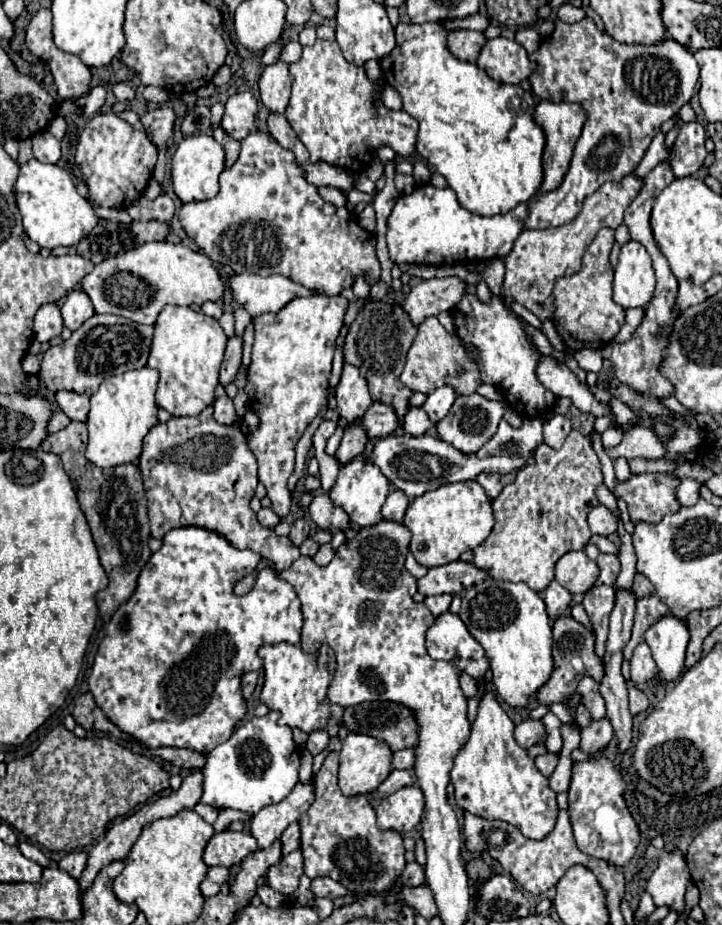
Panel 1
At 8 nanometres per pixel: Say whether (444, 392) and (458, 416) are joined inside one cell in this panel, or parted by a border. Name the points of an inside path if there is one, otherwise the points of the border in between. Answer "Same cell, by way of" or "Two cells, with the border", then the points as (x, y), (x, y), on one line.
Two cells, with the border (435, 425), (451, 410), (458, 395)

